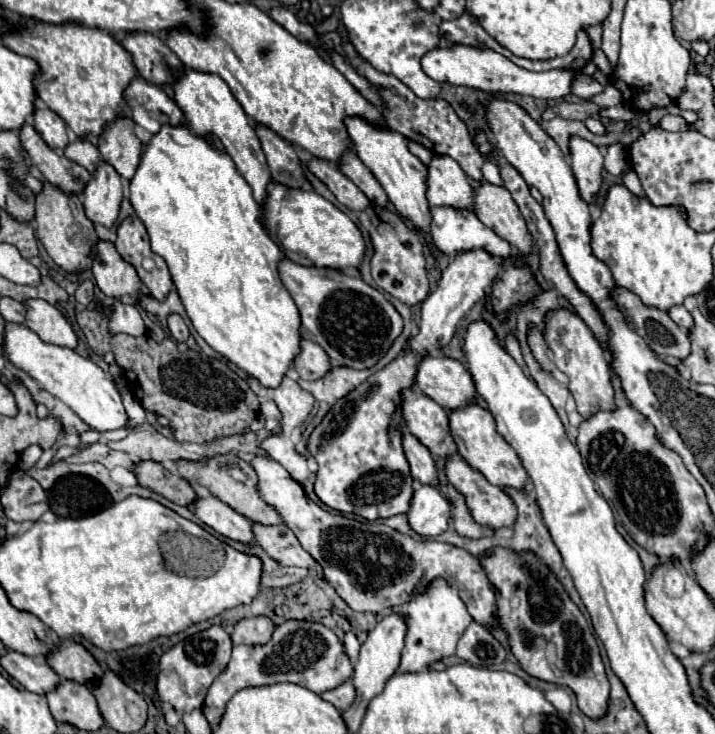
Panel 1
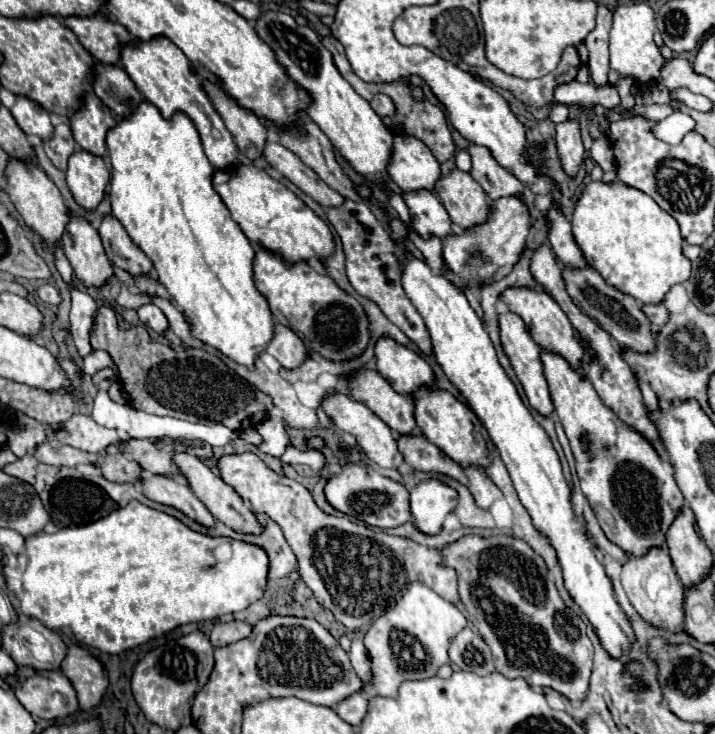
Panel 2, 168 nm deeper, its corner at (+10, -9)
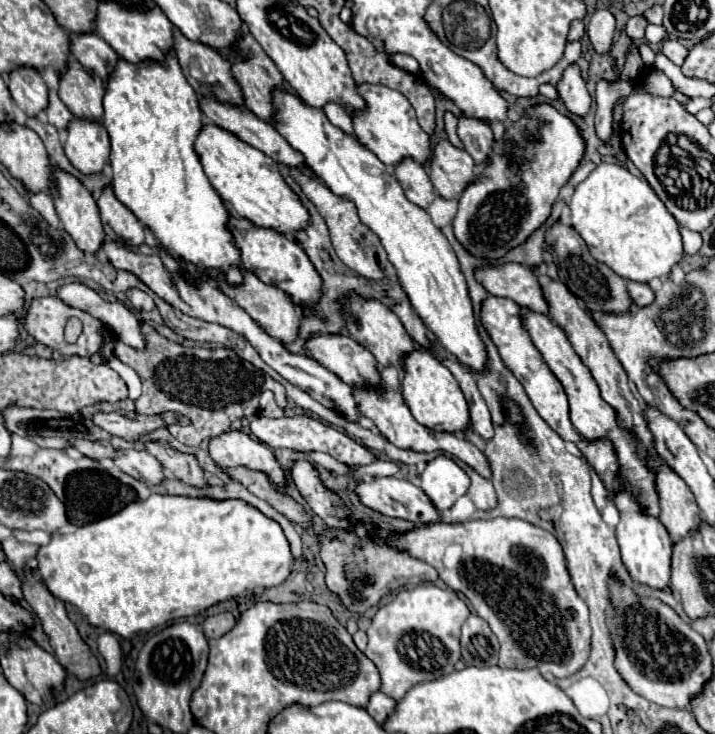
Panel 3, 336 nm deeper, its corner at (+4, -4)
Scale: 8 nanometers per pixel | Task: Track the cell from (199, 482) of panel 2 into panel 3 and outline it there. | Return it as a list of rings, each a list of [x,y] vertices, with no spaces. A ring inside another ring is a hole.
[[[145,441],[143,445],[153,457],[157,457],[157,461],[163,465],[165,473],[169,473],[189,485],[197,485],[197,487],[207,485],[203,479],[203,469],[199,467],[195,455],[181,453],[165,441]]]

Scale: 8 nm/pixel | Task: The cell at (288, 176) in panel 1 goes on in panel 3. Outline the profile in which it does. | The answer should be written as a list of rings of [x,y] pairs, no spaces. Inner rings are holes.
[[[173,27],[173,47],[175,47],[177,59],[183,67],[185,79],[189,81],[189,85],[195,89],[197,95],[209,93],[221,101],[227,101],[233,105],[243,105],[239,85],[235,83],[233,75],[231,75],[231,63],[227,59],[223,59],[223,55],[219,55],[219,51],[215,51],[215,47],[207,47],[205,43],[195,43],[195,41],[187,39],[177,27]]]

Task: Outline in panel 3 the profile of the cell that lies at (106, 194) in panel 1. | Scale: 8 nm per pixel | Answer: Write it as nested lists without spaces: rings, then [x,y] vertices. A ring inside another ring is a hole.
[[[75,117],[67,125],[65,155],[81,173],[99,173],[109,161],[111,145],[107,129],[91,119]]]

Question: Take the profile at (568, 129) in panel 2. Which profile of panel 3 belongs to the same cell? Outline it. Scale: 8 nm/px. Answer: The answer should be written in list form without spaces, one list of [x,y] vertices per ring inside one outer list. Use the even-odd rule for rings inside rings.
[[[577,63],[563,71],[563,79],[557,83],[557,91],[571,113],[585,115],[589,111],[591,95],[585,89],[585,79],[581,77]]]

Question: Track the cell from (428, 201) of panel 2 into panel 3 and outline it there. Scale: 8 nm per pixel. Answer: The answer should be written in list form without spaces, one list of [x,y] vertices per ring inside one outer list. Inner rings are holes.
[[[403,159],[399,167],[393,167],[393,175],[399,179],[407,199],[417,203],[419,207],[425,209],[437,197],[425,169],[415,163],[415,159]]]

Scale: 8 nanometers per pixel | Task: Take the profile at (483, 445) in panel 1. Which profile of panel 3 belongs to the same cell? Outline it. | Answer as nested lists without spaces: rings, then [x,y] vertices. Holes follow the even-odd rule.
[[[413,349],[401,359],[401,367],[405,373],[401,387],[403,399],[411,409],[413,417],[421,425],[435,431],[447,431],[447,433],[465,431],[465,427],[469,425],[469,407],[451,371],[443,367],[443,363],[439,363],[439,359],[435,359],[435,355],[431,355],[429,349]]]

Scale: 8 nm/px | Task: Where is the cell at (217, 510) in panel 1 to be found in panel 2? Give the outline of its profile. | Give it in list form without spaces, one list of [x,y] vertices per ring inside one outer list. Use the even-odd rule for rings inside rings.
[[[149,474],[149,476],[143,476],[141,488],[143,488],[147,498],[181,510],[185,516],[189,516],[197,524],[201,524],[205,528],[215,526],[213,514],[205,508],[205,504],[201,504],[201,500],[197,500],[195,492],[187,486],[185,480]]]

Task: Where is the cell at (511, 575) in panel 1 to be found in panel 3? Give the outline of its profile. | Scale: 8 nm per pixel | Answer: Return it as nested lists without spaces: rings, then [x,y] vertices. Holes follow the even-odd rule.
[[[295,461],[289,475],[307,505],[327,527],[353,531],[361,539],[373,539],[373,543],[387,543],[387,547],[407,551],[411,557],[435,567],[439,579],[453,591],[463,593],[497,635],[501,645],[499,667],[529,669],[537,665],[541,673],[569,677],[587,661],[591,639],[589,611],[571,583],[563,547],[549,531],[507,517],[451,525],[431,523],[405,533],[387,531],[355,519],[343,499],[323,485],[313,463]]]

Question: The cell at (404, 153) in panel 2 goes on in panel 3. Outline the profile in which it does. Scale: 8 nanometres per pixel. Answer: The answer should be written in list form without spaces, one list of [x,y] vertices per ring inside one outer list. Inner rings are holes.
[[[357,83],[357,87],[359,87],[359,95],[363,95],[363,101],[367,103],[367,107],[359,111],[359,115],[351,115],[357,139],[369,151],[373,151],[385,165],[395,165],[403,157],[413,157],[419,163],[427,161],[431,153],[431,141],[429,135],[419,127],[415,111],[407,101],[407,97],[383,85]]]

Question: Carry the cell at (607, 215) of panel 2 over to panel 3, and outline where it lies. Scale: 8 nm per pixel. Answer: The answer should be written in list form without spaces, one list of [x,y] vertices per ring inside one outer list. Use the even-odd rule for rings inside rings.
[[[599,163],[589,173],[589,177],[575,187],[569,209],[573,229],[583,237],[591,255],[623,279],[649,283],[653,277],[667,277],[671,273],[671,267],[683,257],[683,241],[677,231],[675,217],[667,211],[649,183],[633,175],[627,167],[621,167],[617,163]]]

